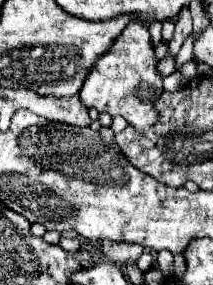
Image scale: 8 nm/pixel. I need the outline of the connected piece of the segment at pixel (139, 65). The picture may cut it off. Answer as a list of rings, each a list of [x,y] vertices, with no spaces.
[[[128,22],[108,52],[92,64],[78,98],[86,108],[96,108],[98,112],[108,112],[110,116],[120,114],[136,130],[146,130],[154,124],[154,120],[158,120],[158,114],[154,114],[154,102],[160,98],[160,94],[162,78],[156,74],[148,26],[142,26],[142,22]]]

